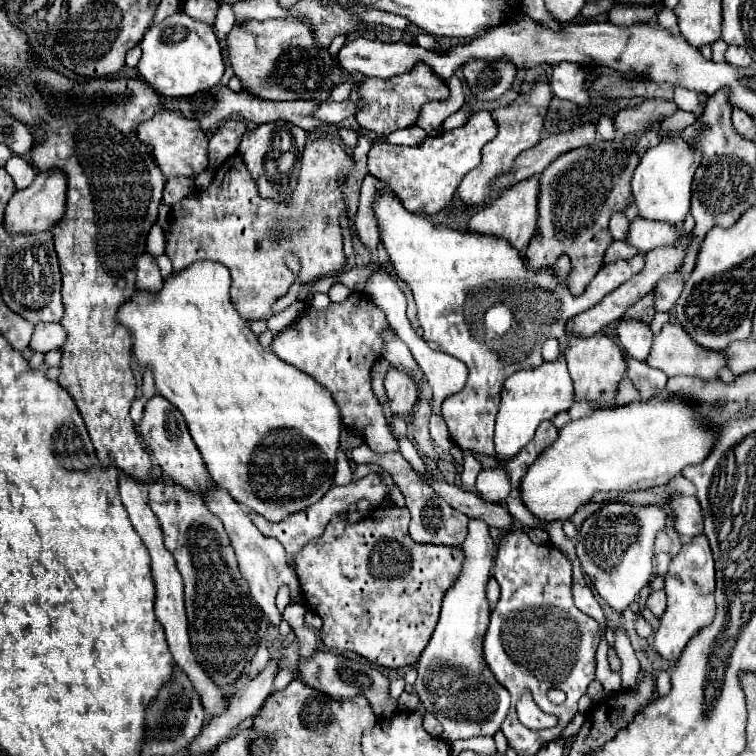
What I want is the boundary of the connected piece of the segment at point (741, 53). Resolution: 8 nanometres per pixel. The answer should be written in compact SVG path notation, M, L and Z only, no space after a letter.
M736 45L728 47L728 51L724 53L724 59L730 65L736 65L736 67L748 67L748 65L752 65L752 57L748 55L748 51L744 51L744 47L736 47Z

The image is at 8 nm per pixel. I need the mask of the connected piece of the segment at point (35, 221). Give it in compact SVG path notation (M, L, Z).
M62 171L36 173L32 187L16 191L14 197L8 201L4 213L4 227L10 235L30 235L40 231L50 231L62 219L64 203L66 203L66 179Z

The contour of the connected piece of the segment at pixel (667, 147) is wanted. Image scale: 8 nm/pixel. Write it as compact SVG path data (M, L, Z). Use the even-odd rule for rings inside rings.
M664 139L658 145L650 147L632 177L632 191L634 203L640 209L644 219L652 221L668 221L668 223L682 223L690 211L690 197L692 197L692 179L694 171L702 163L702 153L692 151L692 147L684 139Z

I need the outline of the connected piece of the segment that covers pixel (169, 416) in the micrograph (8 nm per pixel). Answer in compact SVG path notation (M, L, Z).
M158 393L146 401L144 419L140 425L140 435L146 443L146 447L150 449L150 453L158 459L164 475L170 477L174 483L180 483L182 487L188 487L190 491L196 491L196 493L202 493L204 487L214 485L206 467L204 467L202 455L196 449L196 445L188 433L188 427L186 427L182 413L168 399L164 399Z

